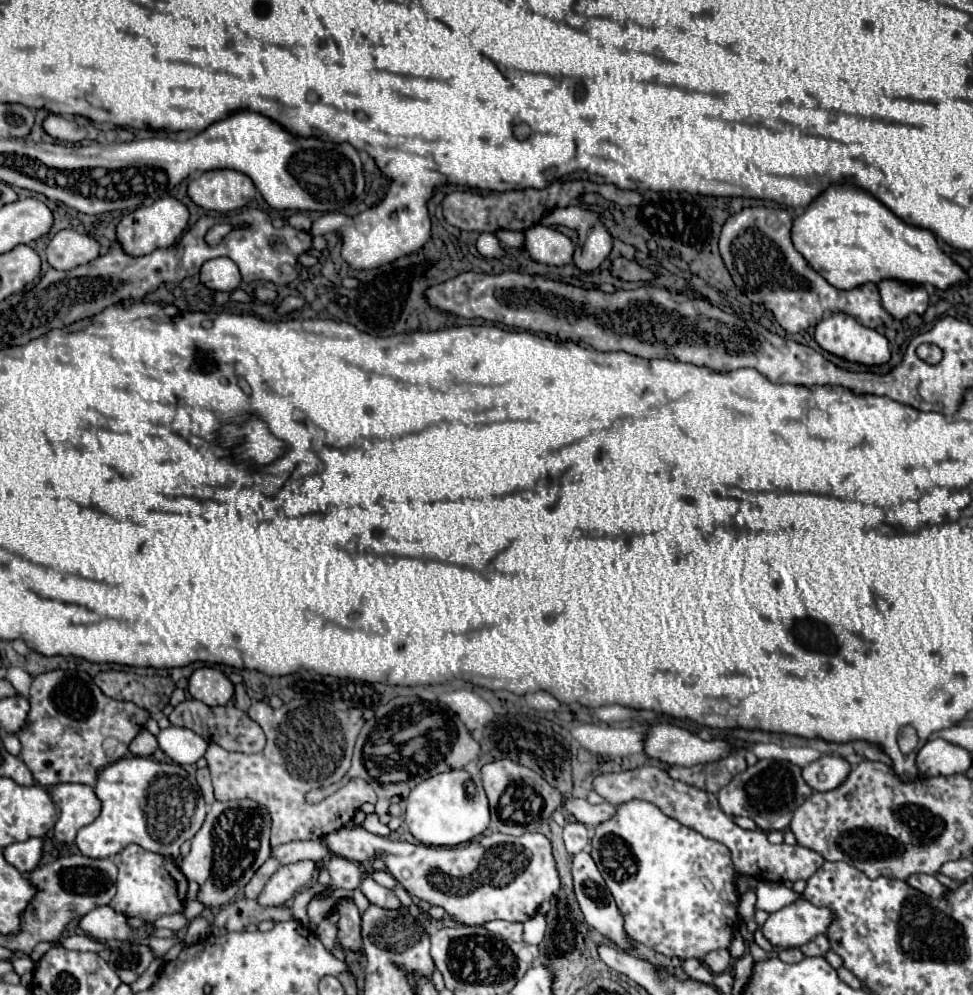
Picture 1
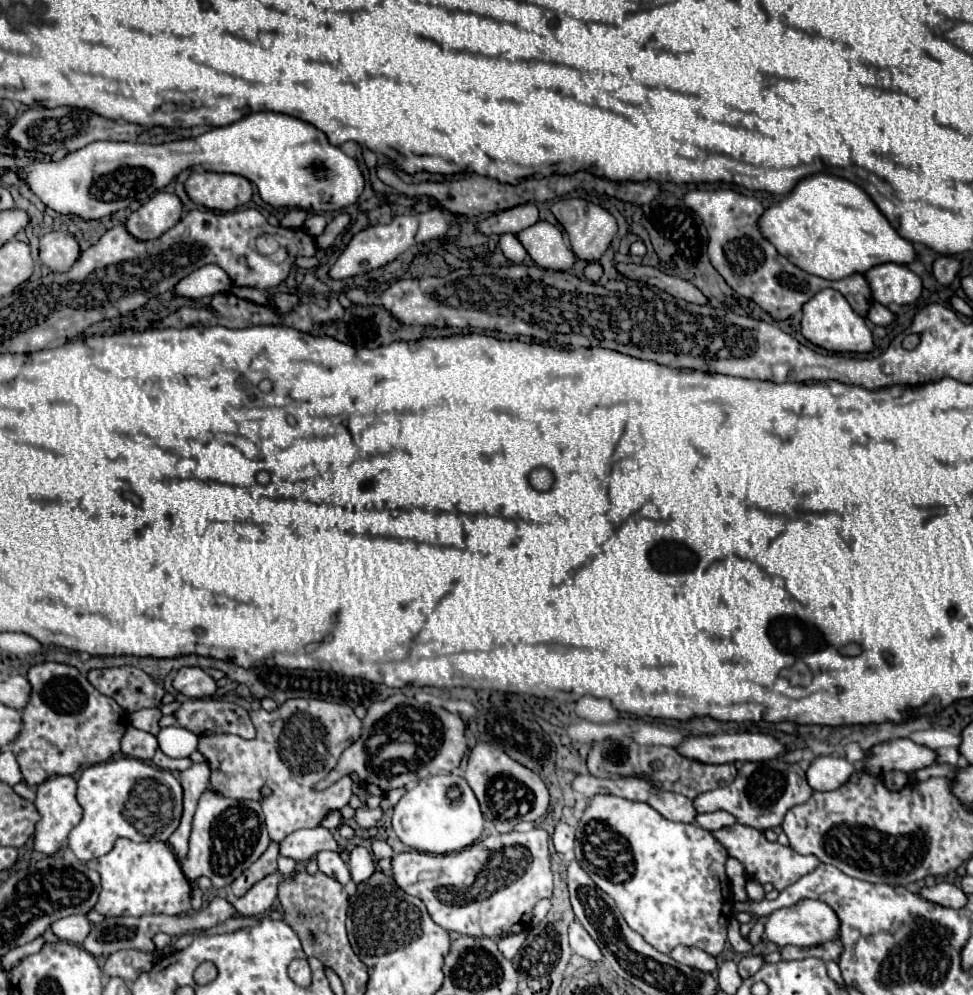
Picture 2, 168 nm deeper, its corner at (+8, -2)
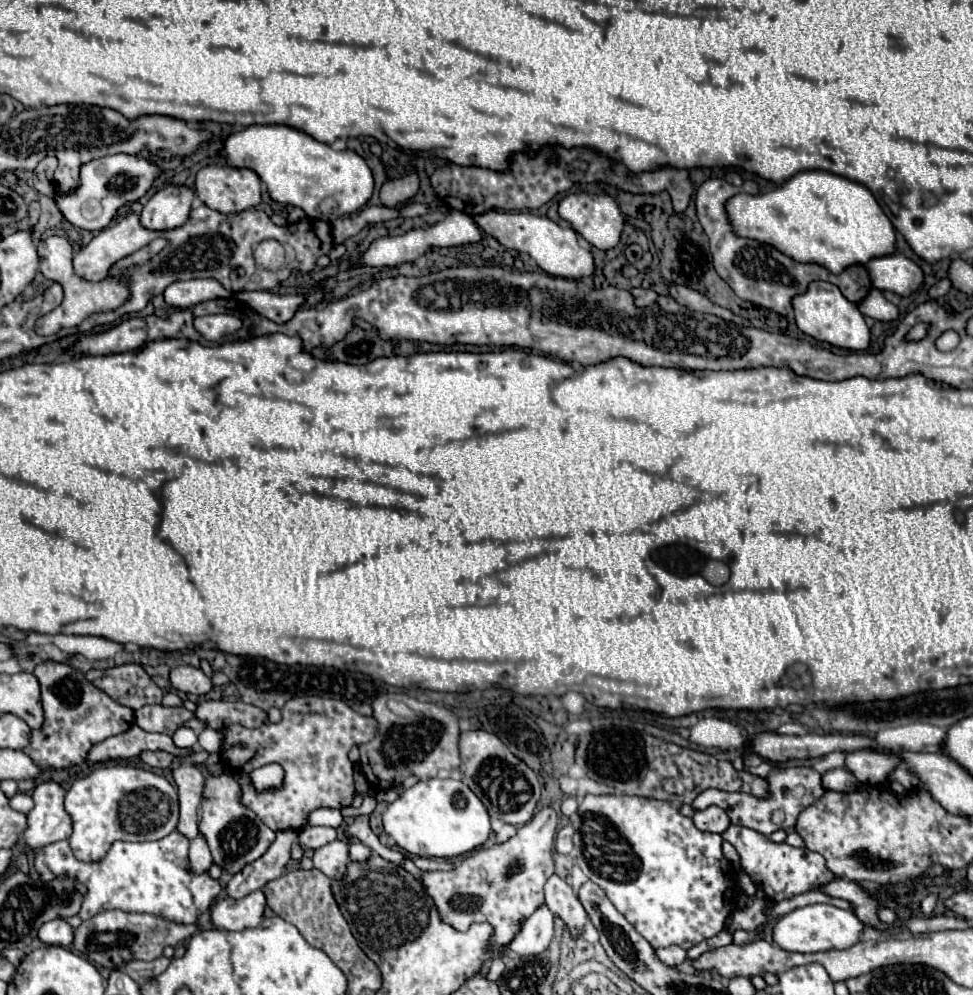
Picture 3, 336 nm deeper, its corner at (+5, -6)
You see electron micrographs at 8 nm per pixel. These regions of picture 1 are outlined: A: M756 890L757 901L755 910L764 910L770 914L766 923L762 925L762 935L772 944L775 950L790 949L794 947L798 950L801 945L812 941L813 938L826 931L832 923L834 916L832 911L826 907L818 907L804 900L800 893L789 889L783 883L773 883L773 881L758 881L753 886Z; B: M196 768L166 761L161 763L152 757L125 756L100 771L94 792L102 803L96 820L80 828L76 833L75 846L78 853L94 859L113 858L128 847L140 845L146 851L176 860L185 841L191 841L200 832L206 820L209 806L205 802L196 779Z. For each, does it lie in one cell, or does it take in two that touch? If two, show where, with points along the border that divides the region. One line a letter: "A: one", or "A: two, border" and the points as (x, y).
A: two, border (801, 898), (782, 906), (770, 914)
B: one

